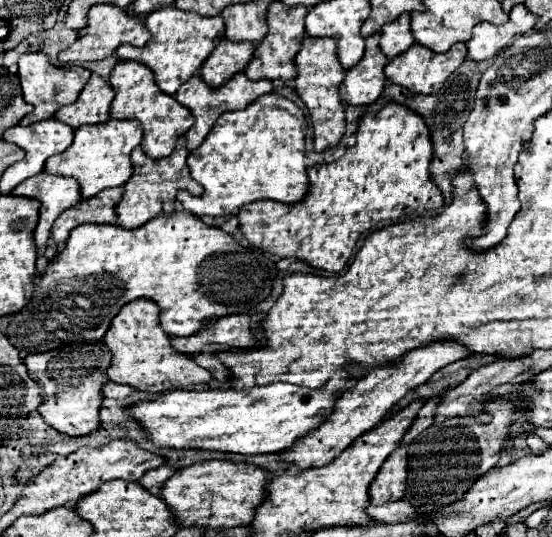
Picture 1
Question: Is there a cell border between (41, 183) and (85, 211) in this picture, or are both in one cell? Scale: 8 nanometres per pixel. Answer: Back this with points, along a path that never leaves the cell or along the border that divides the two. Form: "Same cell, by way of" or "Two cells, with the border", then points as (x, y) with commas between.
Two cells, with the border (51, 240), (51, 229), (56, 218), (64, 210), (80, 203), (80, 200), (83, 199)

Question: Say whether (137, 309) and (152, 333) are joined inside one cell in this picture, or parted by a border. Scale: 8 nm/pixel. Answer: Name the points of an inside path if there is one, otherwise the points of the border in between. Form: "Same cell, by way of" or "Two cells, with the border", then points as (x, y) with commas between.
Same cell, by way of (146, 320)

